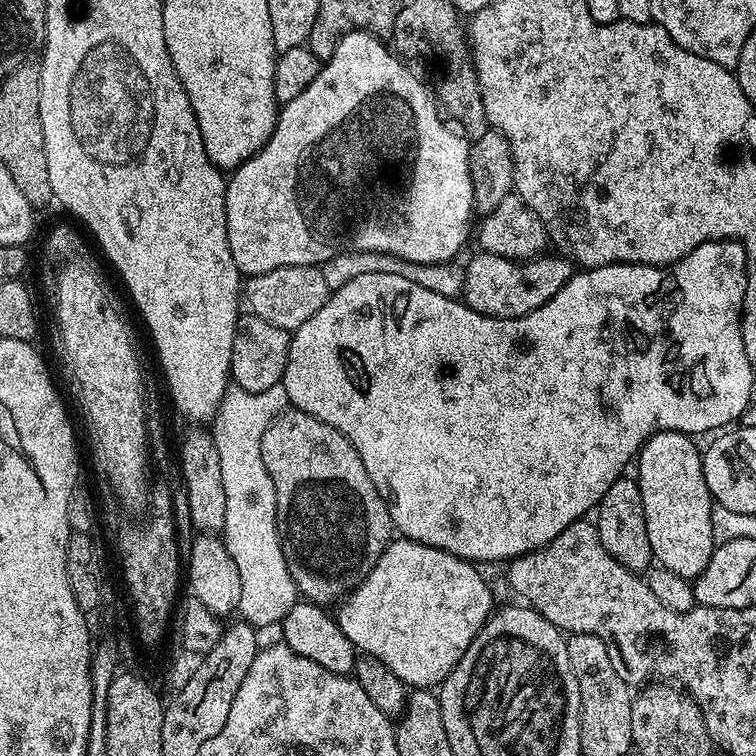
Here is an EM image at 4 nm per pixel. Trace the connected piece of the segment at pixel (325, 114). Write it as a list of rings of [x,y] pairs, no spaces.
[[[347,32],[341,40],[336,41],[332,57],[321,63],[320,73],[314,78],[314,82],[310,82],[310,86],[306,86],[306,90],[302,90],[302,94],[298,94],[294,102],[279,109],[276,128],[270,134],[266,146],[262,146],[262,150],[255,152],[246,163],[237,166],[226,180],[226,222],[230,250],[241,274],[249,277],[266,274],[282,266],[319,266],[343,251],[381,252],[406,262],[422,264],[447,264],[459,257],[459,252],[468,240],[468,231],[471,228],[473,231],[474,228],[472,214],[474,215],[476,200],[472,172],[468,165],[470,144],[455,127],[452,129],[444,125],[445,117],[429,85],[427,88],[403,63],[407,64],[381,37],[370,32]]]

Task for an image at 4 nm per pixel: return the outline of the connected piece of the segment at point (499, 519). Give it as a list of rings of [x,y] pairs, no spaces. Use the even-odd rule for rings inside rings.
[[[711,240],[702,246],[698,246],[690,254],[686,254],[686,258],[682,258],[673,264],[663,266],[655,264],[607,264],[601,268],[577,271],[568,279],[566,286],[562,286],[562,290],[558,290],[558,294],[554,294],[554,298],[550,298],[550,302],[546,302],[546,306],[538,306],[538,310],[513,320],[499,320],[493,316],[478,314],[459,299],[456,299],[457,301],[451,300],[448,297],[451,295],[435,288],[420,286],[416,282],[410,282],[408,278],[402,278],[401,275],[361,274],[353,281],[347,282],[346,286],[335,289],[322,306],[322,310],[318,310],[318,314],[314,314],[314,318],[306,318],[306,322],[302,322],[302,326],[298,326],[296,331],[291,333],[290,354],[286,362],[282,383],[291,407],[299,408],[300,411],[334,426],[334,430],[343,434],[354,446],[354,450],[358,450],[358,454],[362,458],[362,466],[366,466],[366,474],[370,474],[370,482],[374,482],[378,494],[382,494],[382,498],[386,502],[393,529],[403,539],[413,540],[426,546],[434,546],[438,550],[446,550],[458,557],[459,560],[475,562],[480,566],[496,564],[499,560],[511,562],[517,556],[525,556],[528,552],[536,552],[539,548],[544,548],[550,542],[554,542],[554,538],[558,538],[558,534],[562,534],[562,530],[566,530],[566,526],[570,526],[575,520],[585,519],[599,505],[600,499],[606,494],[606,490],[610,490],[610,486],[614,486],[614,482],[625,475],[624,464],[631,465],[633,463],[634,457],[639,453],[642,445],[655,432],[697,434],[696,432],[713,431],[712,433],[715,433],[717,430],[727,429],[733,422],[739,421],[742,413],[748,409],[749,404],[753,403],[754,400],[754,396],[752,396],[752,368],[754,368],[754,364],[753,361],[748,359],[746,346],[742,342],[742,330],[740,329],[742,298],[746,298],[746,278],[749,271],[750,261],[741,244],[736,240]]]

